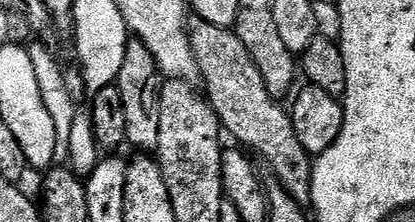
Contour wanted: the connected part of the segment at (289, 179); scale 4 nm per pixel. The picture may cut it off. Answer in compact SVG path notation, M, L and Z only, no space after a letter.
M193 17L189 20L189 40L191 49L195 53L200 80L205 81L204 92L214 113L219 117L222 128L228 134L230 131L242 143L238 143L242 148L248 149L254 156L262 155L265 158L266 165L273 170L273 175L277 178L274 180L292 199L302 205L312 204L314 160L303 149L303 145L299 145L299 136L295 133L292 114L286 108L284 111L281 108L282 104L269 92L267 85L263 83L263 73L259 71L259 65L255 63L251 53L247 53L247 45L239 41L236 30L220 28L208 24L203 19Z

